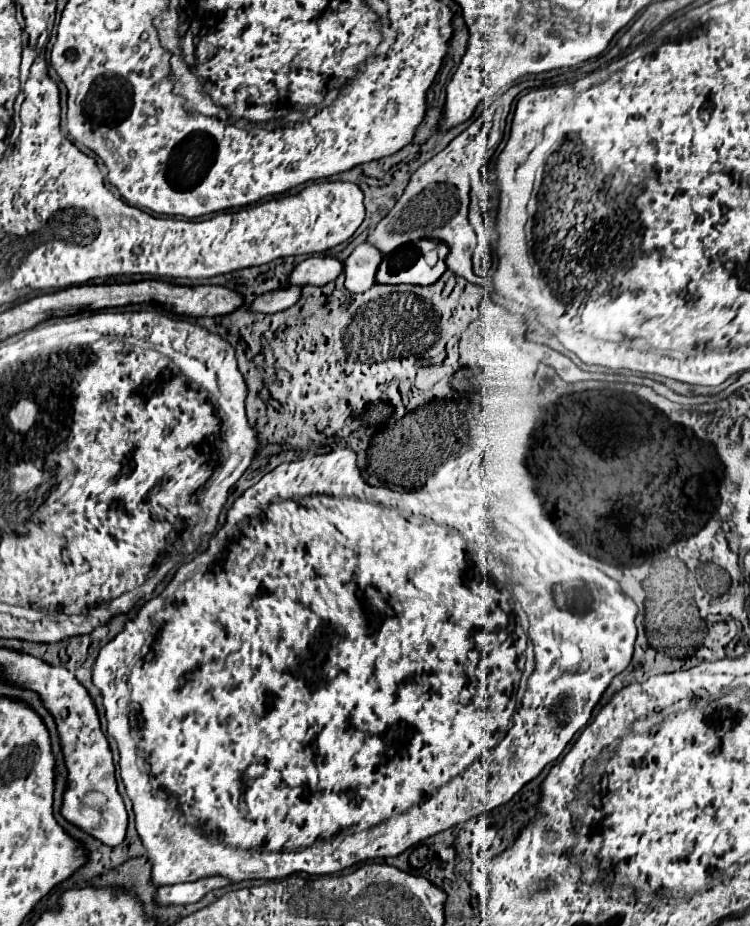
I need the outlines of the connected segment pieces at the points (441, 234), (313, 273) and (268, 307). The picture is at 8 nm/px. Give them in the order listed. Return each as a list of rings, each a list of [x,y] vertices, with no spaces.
[[[485,115],[473,121],[459,137],[455,137],[443,151],[439,151],[431,161],[421,165],[413,175],[411,181],[401,195],[401,199],[395,203],[395,207],[389,211],[387,217],[381,219],[381,223],[375,227],[375,231],[369,233],[367,241],[377,243],[377,247],[383,253],[391,253],[397,247],[417,241],[417,239],[441,239],[451,247],[451,255],[447,257],[447,269],[453,271],[459,277],[465,277],[467,281],[489,287],[487,279],[481,279],[473,273],[473,251],[479,245],[477,233],[471,227],[467,213],[471,203],[471,177],[469,177],[469,165],[475,159],[477,153],[477,135],[481,133],[485,125]]]
[[[333,255],[309,257],[295,267],[295,271],[289,277],[289,283],[325,285],[325,283],[337,279],[341,273],[343,273],[343,261],[339,261],[337,257],[333,257]]]
[[[291,285],[291,287],[269,291],[261,297],[257,297],[253,309],[259,313],[277,313],[277,311],[285,311],[285,309],[293,307],[299,299],[301,299],[301,287]]]

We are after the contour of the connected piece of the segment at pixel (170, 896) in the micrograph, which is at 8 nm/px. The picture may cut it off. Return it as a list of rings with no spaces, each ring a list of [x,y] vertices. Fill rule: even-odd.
[[[221,875],[213,877],[203,877],[195,883],[183,883],[183,885],[171,885],[171,887],[161,887],[157,891],[157,903],[163,905],[185,905],[185,903],[197,903],[205,893],[213,889],[223,889],[231,885],[231,879],[225,879]]]

